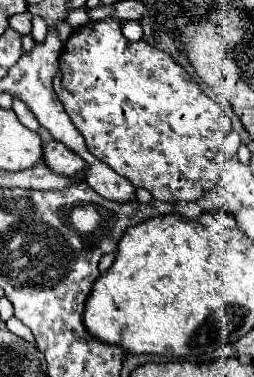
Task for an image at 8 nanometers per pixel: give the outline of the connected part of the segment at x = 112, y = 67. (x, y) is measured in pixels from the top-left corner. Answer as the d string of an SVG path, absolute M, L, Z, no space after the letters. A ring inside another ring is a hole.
M121 20L89 22L75 30L59 56L55 92L65 106L73 126L85 138L87 150L105 162L119 176L125 176L135 188L145 188L161 202L195 202L205 190L211 190L221 178L221 142L223 132L217 126L223 110L207 98L195 80L165 52L147 42L129 42L121 32Z

